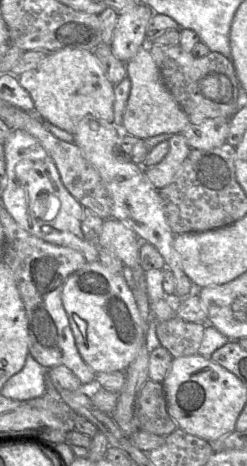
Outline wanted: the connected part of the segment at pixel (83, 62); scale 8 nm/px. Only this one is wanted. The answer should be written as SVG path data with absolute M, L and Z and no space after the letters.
M62 49L50 52L34 70L17 77L19 84L30 94L37 116L44 122L72 135L83 119L113 123L114 88L106 78L93 51Z

